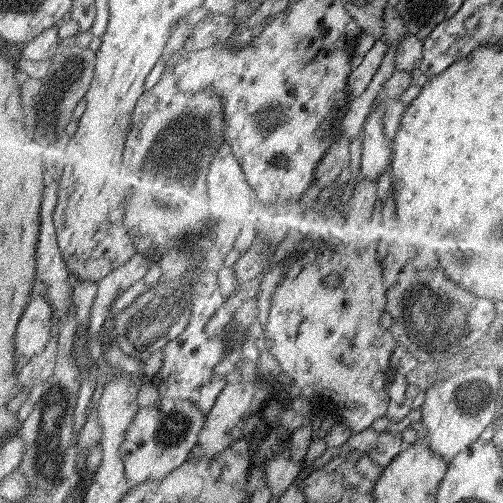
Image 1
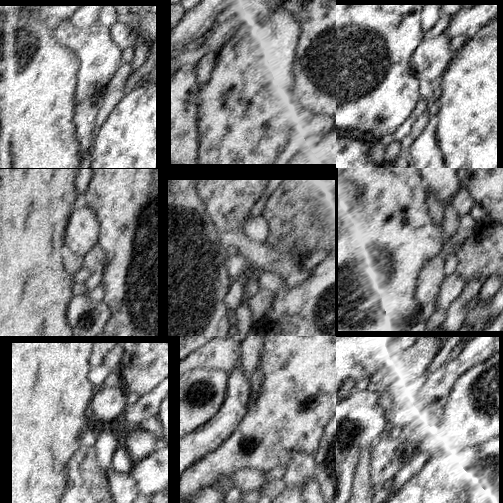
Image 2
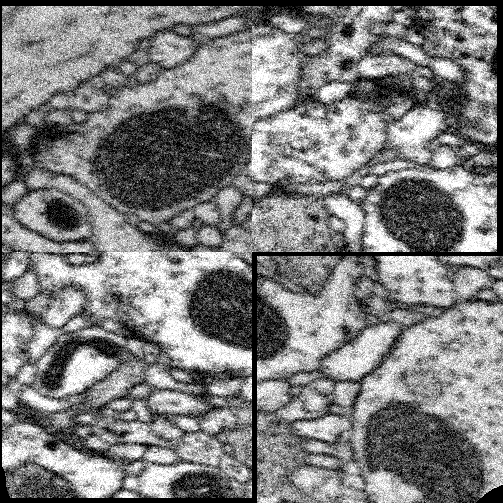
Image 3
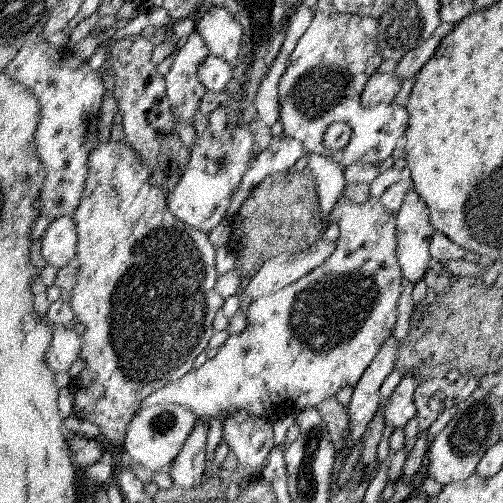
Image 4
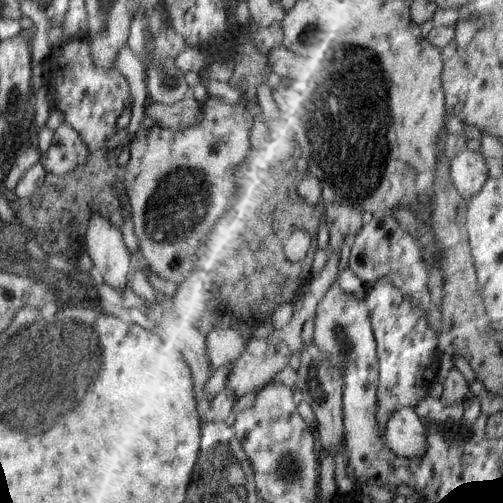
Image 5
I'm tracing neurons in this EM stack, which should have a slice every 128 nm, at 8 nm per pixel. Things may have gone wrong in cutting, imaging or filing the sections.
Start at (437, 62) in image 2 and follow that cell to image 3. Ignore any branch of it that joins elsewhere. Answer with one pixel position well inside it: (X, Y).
(468, 281)

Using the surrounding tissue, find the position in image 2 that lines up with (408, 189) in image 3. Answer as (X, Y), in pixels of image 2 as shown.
(324, 55)

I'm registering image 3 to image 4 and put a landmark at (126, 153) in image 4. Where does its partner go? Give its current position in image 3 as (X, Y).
(281, 69)

